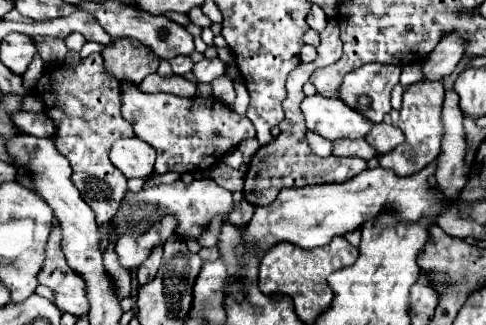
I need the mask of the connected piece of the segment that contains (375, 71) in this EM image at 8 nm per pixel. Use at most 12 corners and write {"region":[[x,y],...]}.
{"region":[[363,64],[339,100],[379,124],[391,112],[401,68]]}

